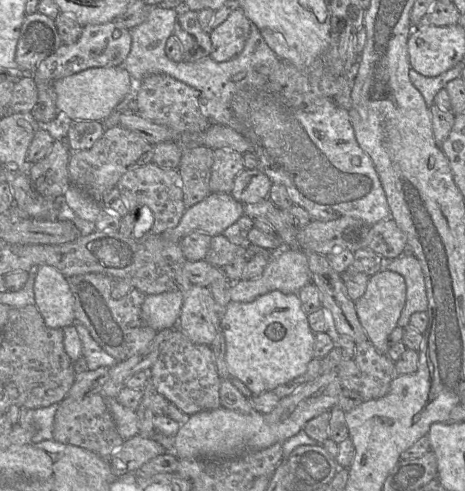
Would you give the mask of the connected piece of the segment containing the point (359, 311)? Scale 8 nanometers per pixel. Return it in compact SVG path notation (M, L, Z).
M380 270L370 277L365 293L355 302L356 314L368 339L376 350L388 355L390 347L388 337L397 326L398 319L406 302L406 282L400 274Z

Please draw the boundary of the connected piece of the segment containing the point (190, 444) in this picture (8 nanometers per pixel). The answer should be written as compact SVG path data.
M337 367L315 380L297 388L291 395L281 398L270 413L252 411L239 413L222 406L191 415L175 436L178 459L226 458L244 451L261 450L275 443L284 443L304 429L305 424L319 414L330 411L337 405L343 386Z

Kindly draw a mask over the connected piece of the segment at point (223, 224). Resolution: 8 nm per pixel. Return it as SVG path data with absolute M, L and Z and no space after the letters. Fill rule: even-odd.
M211 193L186 209L180 223L161 235L173 242L179 242L192 232L206 233L211 237L220 235L244 215L243 207L229 193Z

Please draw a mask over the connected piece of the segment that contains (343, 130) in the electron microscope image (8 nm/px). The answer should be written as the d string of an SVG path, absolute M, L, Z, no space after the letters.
M147 4L147 18L132 28L130 52L120 65L133 79L141 81L148 75L162 73L179 80L199 91L199 105L203 114L213 123L226 125L248 140L258 160L257 169L269 177L272 183L285 186L294 204L303 207L312 220L331 221L342 216L360 219L368 225L391 217L391 210L371 158L359 146L350 122L349 112L338 106L331 98L315 100L318 109L306 112L291 106L281 94L268 88L268 76L258 72L259 67L278 69L281 59L268 46L259 29L251 22L250 35L241 53L231 60L216 62L210 57L196 62L175 62L165 52L168 38L174 34L177 14L183 4L176 8L163 8Z

